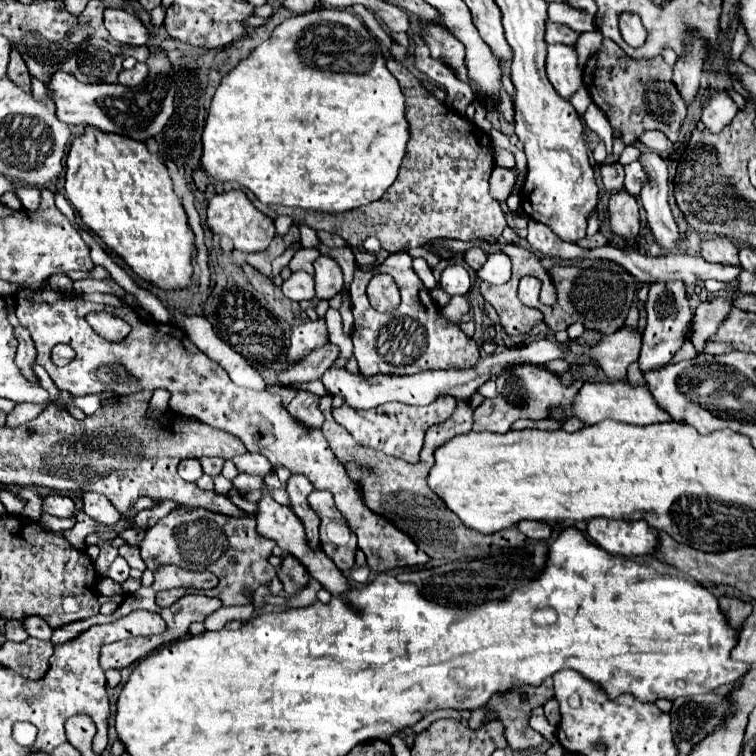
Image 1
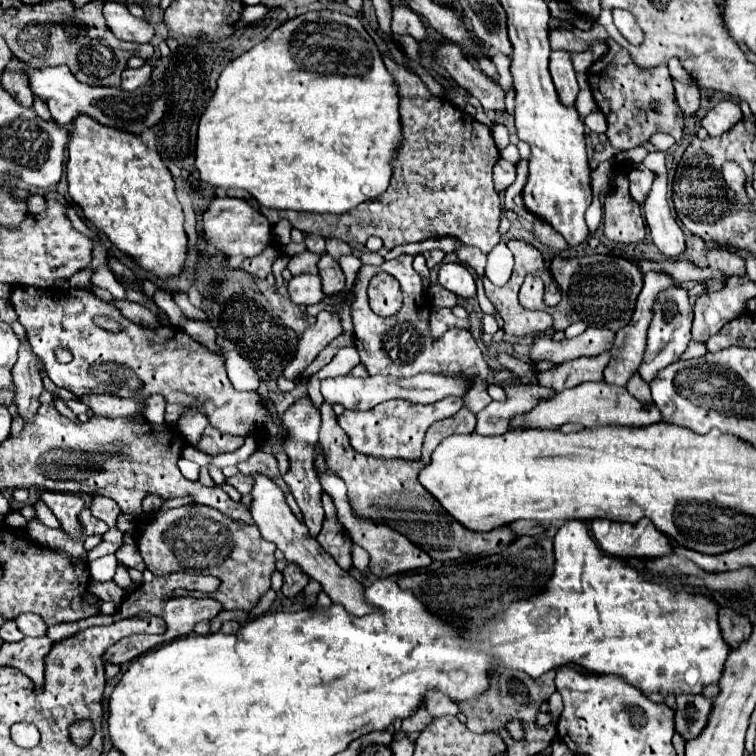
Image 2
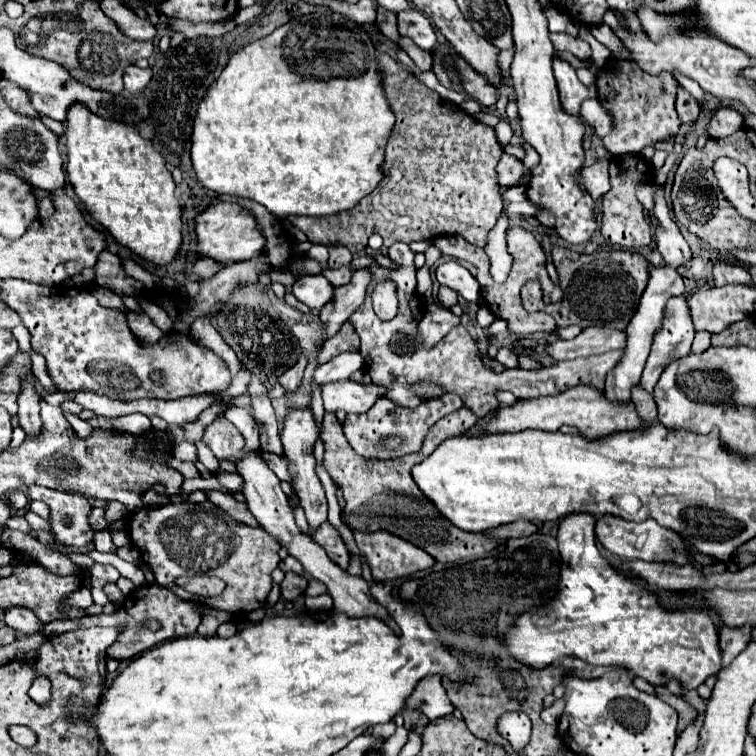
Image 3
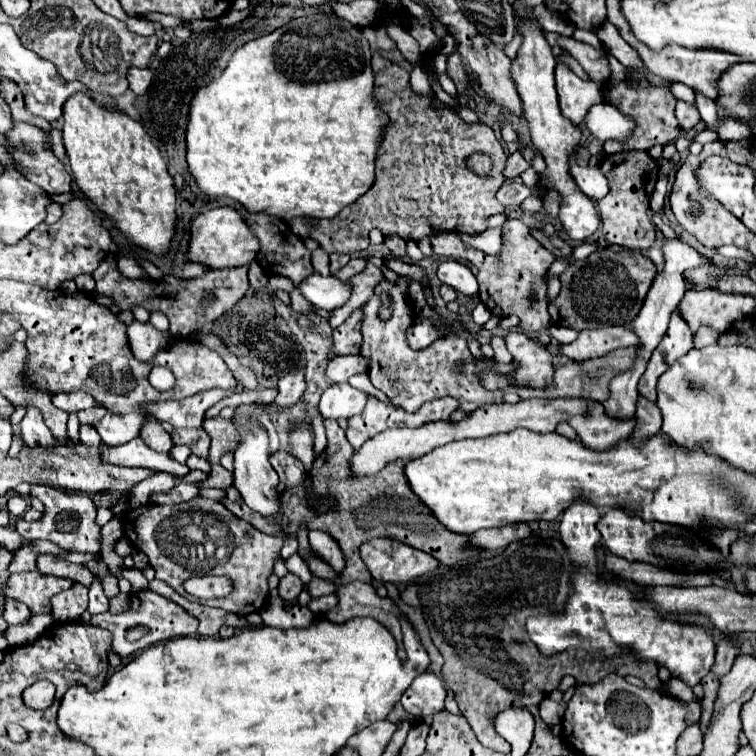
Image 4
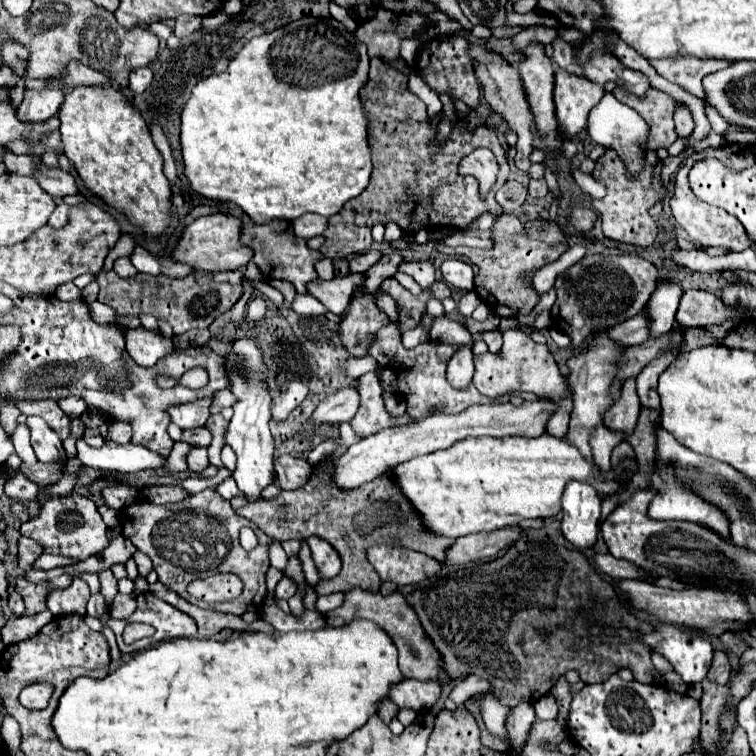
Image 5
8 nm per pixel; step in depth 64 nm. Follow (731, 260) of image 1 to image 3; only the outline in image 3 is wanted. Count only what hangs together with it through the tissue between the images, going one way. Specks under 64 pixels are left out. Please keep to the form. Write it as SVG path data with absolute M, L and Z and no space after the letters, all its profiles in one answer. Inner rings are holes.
M720 264L714 268L714 280L716 286L726 286L726 284L752 284L752 278L746 270L746 266L742 264Z

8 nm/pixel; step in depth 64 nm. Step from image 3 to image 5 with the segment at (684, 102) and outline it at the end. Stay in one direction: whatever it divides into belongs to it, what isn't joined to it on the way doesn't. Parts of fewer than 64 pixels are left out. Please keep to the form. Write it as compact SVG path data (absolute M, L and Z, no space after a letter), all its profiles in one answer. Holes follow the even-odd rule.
M676 108L676 112L674 112L674 124L676 124L676 134L680 138L690 136L692 130L694 130L694 120L690 116L690 110L688 108Z

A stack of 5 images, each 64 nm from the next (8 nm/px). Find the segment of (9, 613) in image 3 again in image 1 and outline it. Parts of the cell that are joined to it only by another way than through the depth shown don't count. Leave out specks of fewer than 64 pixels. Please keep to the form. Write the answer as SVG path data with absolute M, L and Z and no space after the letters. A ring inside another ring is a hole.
M38 616L24 618L24 620L22 620L22 624L24 624L24 630L26 630L30 636L34 636L34 638L50 640L50 636L52 636L52 628L50 628L44 620L40 620Z

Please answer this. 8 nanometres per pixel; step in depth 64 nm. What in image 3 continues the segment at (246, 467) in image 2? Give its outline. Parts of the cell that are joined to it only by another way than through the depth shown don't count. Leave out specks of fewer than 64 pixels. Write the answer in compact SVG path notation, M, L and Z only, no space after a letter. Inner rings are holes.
M264 454L268 466L276 472L276 476L284 482L290 482L292 484L292 476L290 476L290 470L288 470L288 458L286 456L278 456L278 454Z

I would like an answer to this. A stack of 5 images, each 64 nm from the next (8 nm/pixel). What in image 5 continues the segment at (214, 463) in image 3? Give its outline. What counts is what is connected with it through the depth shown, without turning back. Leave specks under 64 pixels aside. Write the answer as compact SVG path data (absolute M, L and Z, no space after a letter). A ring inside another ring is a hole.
M202 426L202 428L192 428L192 430L184 430L182 436L184 442L192 444L192 446L208 446L212 440L212 434Z

